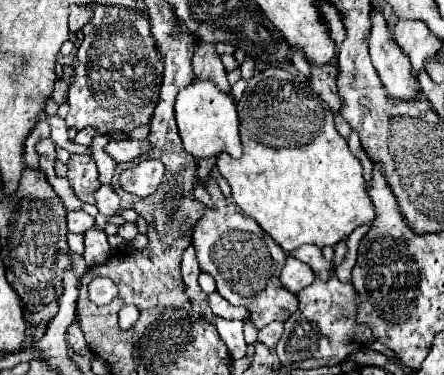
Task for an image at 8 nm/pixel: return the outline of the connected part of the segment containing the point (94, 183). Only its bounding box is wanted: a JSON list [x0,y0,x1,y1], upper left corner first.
[67,154,99,204]

